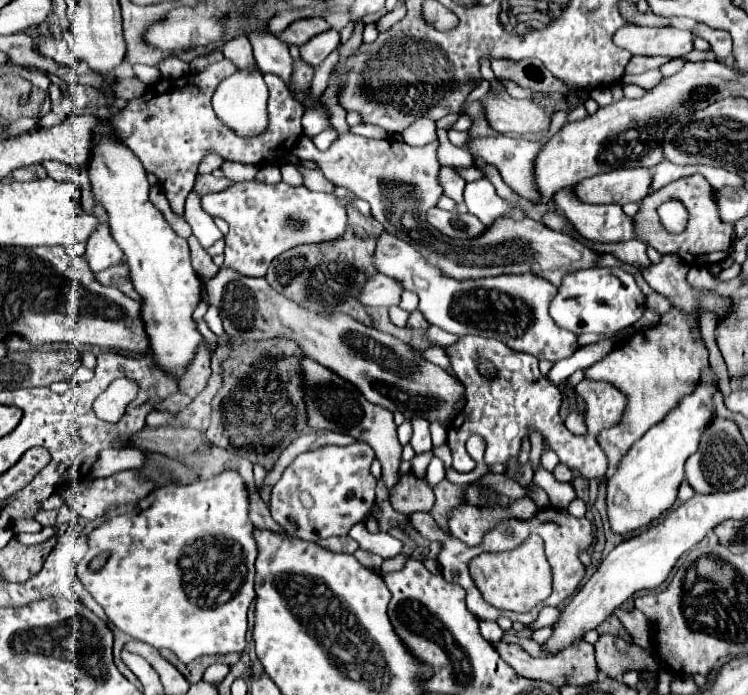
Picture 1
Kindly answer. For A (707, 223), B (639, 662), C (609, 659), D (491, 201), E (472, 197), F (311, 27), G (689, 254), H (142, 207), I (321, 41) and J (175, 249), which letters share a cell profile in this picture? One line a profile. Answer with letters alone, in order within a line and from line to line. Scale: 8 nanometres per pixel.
A G
B C
D E
F
H J
I

